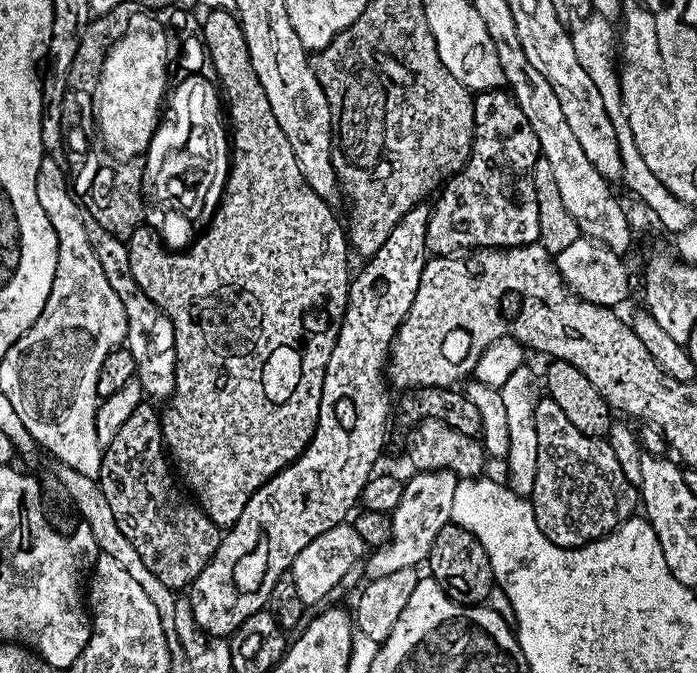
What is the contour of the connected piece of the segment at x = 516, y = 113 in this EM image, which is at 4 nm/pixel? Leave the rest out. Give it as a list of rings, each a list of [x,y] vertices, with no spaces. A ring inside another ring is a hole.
[[[485,88],[475,93],[472,105],[477,133],[496,132],[496,164],[484,156],[469,159],[453,180],[439,189],[428,218],[428,251],[436,256],[451,256],[461,250],[520,248],[539,238],[532,181],[535,162],[542,156],[538,138],[511,91]]]

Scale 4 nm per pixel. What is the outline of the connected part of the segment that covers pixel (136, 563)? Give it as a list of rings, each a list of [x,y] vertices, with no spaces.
[[[60,466],[57,469],[56,476],[60,479],[65,494],[72,499],[73,506],[80,511],[79,519],[90,526],[96,539],[97,549],[103,555],[114,558],[114,562],[122,565],[130,574],[130,578],[134,578],[134,582],[138,582],[138,586],[142,586],[142,590],[146,590],[150,602],[154,602],[154,606],[158,606],[158,618],[162,622],[162,630],[166,634],[166,638],[170,642],[175,641],[174,614],[177,593],[169,588],[165,581],[150,574],[150,570],[146,570],[146,562],[142,562],[142,558],[138,558],[138,550],[134,550],[130,538],[126,538],[126,534],[122,534],[122,530],[118,530],[118,522],[114,522],[110,502],[106,502],[106,494],[102,494],[99,483],[91,476],[78,474],[78,470],[73,468]]]

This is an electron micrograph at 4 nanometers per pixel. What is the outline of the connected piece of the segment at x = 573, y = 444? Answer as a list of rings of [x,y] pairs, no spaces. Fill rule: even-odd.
[[[541,398],[536,403],[534,422],[538,426],[538,474],[534,478],[534,490],[530,499],[538,526],[542,530],[542,534],[546,534],[546,538],[550,542],[554,542],[559,548],[581,548],[584,544],[590,543],[591,540],[600,540],[603,536],[613,532],[620,525],[622,517],[628,518],[633,515],[632,507],[637,507],[638,504],[637,489],[629,480],[624,478],[622,466],[618,466],[618,458],[614,458],[614,450],[608,444],[607,439],[587,436],[582,430],[578,430],[578,426],[574,426],[574,422],[570,422],[570,418],[566,418],[566,414],[562,414],[558,402],[554,402],[550,398]]]

